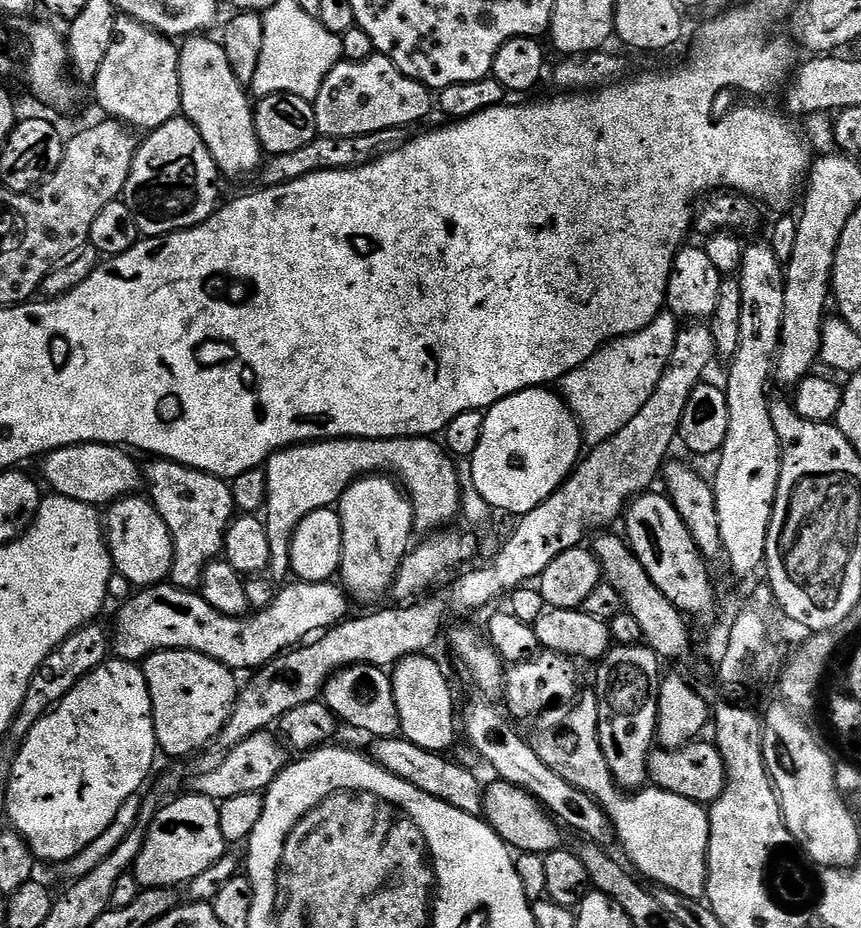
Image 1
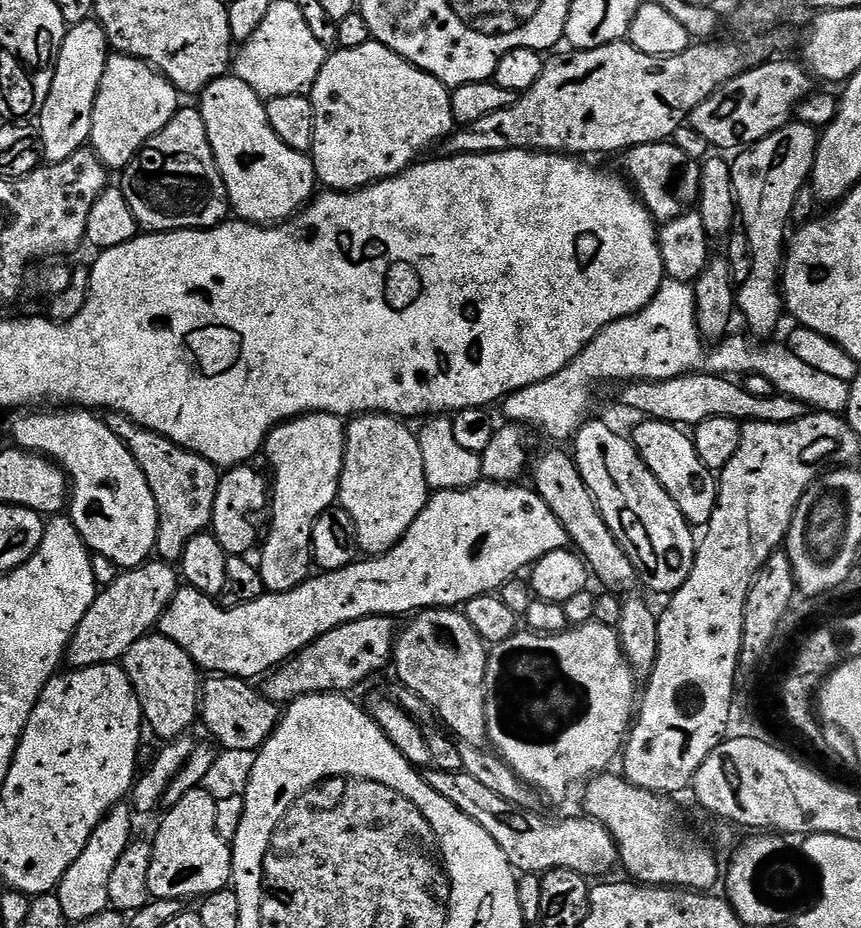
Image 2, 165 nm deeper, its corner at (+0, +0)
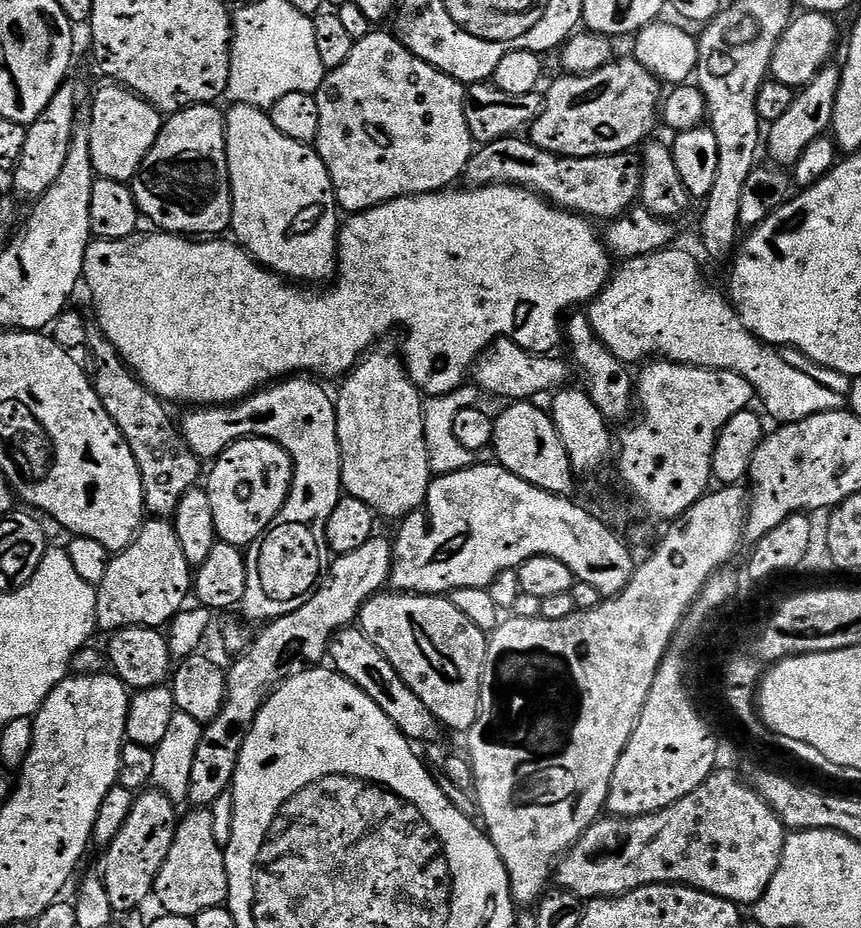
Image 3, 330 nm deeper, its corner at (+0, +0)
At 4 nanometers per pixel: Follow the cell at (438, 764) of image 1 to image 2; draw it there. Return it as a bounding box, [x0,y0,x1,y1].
[427,770,620,878]

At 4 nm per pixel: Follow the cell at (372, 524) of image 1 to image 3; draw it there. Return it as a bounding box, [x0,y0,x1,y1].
[335,350,434,521]

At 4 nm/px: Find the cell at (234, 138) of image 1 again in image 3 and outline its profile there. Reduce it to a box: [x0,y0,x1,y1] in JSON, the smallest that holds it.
[224,104,342,286]

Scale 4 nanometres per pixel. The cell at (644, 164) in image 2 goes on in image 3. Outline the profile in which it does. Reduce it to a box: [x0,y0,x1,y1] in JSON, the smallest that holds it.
[463,135,644,222]

